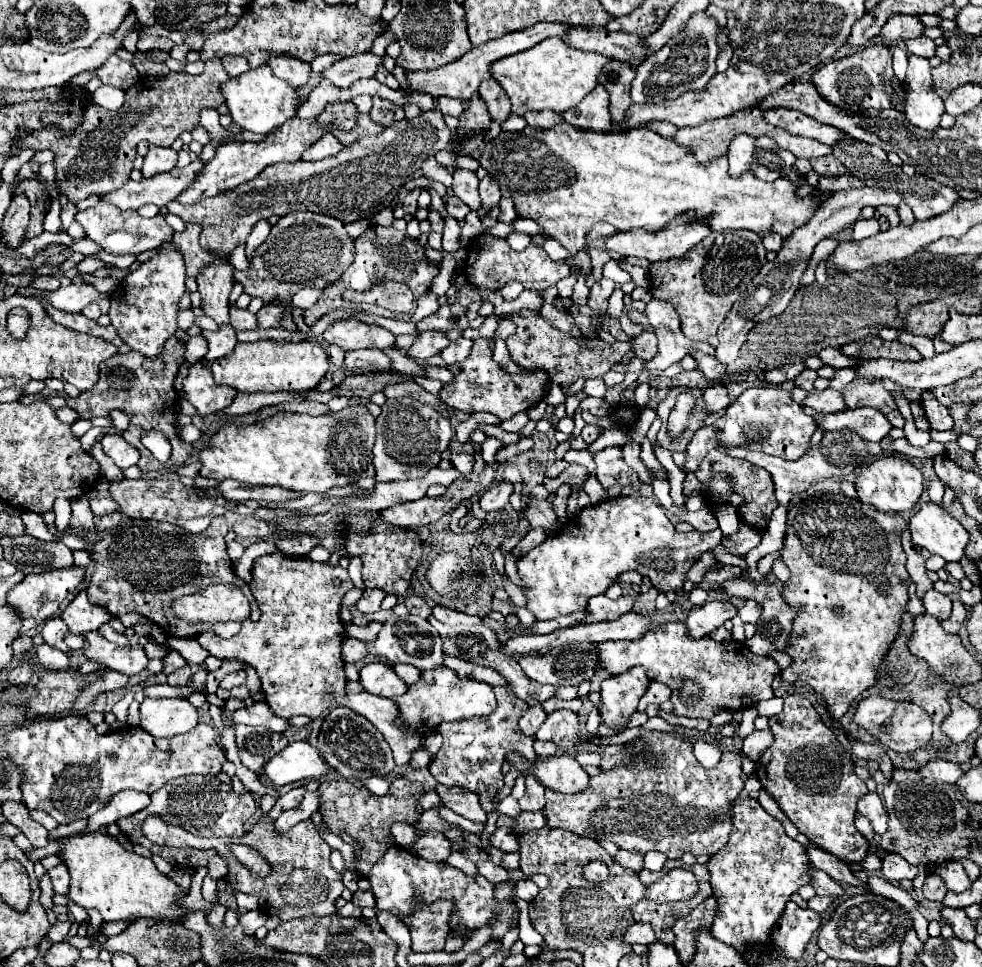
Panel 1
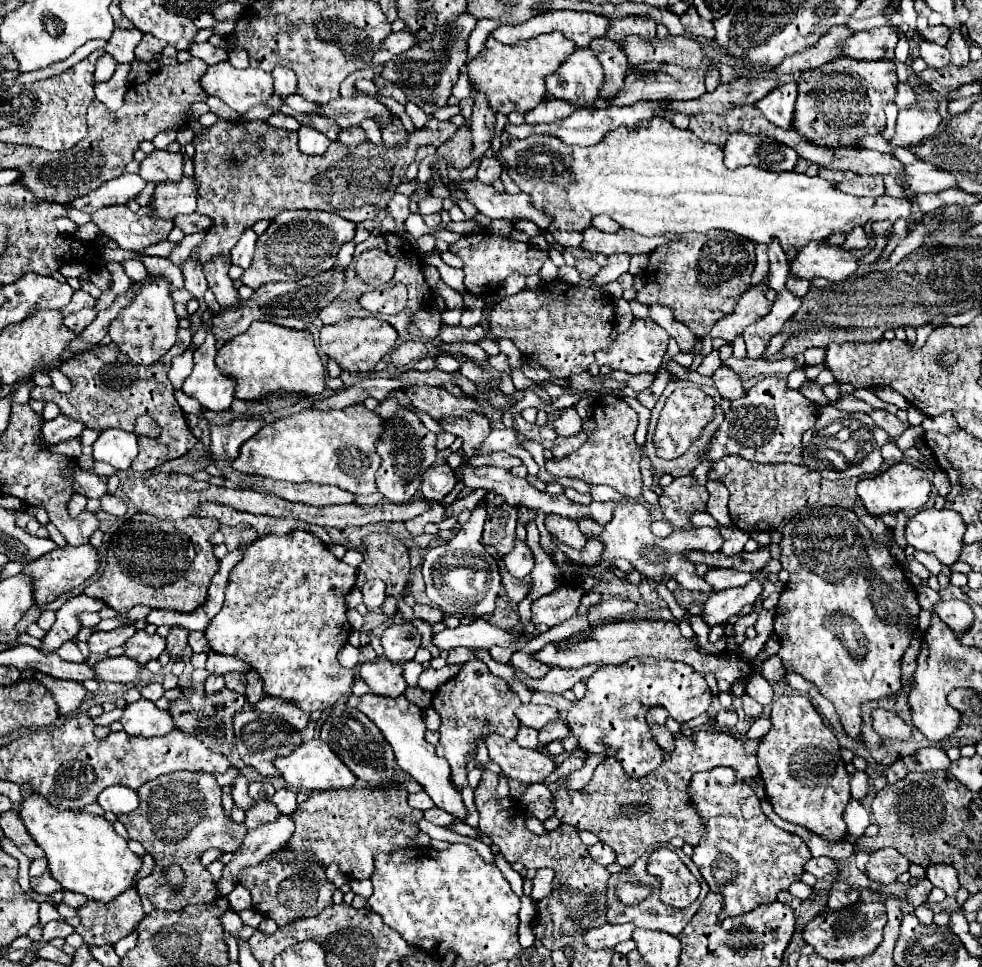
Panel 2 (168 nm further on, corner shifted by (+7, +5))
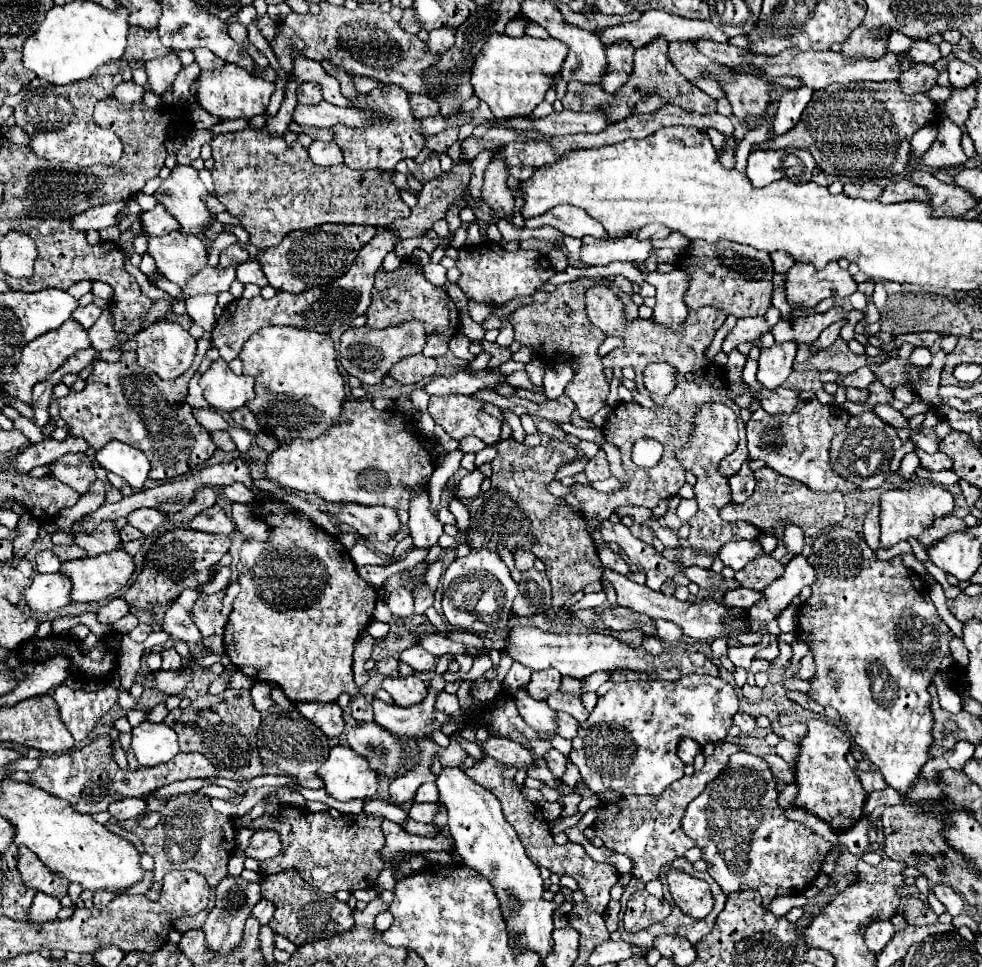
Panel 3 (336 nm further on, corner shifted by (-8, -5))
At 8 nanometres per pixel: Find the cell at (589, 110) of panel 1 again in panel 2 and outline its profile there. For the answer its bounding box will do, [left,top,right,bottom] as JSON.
[548,48,604,106]

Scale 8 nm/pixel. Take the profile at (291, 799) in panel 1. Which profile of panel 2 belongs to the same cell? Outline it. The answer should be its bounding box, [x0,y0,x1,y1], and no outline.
[244,800,280,830]

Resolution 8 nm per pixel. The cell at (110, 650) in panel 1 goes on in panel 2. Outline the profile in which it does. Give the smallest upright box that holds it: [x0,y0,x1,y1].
[126,630,166,666]

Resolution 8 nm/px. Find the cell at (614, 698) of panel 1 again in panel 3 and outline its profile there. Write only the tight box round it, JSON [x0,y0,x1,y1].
[569,674,739,796]

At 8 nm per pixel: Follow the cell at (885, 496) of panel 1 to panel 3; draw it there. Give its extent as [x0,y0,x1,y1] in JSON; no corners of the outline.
[881,484,951,548]

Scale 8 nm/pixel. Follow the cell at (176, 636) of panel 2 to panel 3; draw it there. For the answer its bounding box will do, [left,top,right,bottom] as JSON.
[161,590,203,644]

